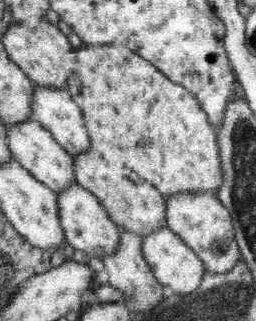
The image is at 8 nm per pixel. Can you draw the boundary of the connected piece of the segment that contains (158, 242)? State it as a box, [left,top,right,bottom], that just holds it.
[142,228,207,295]

